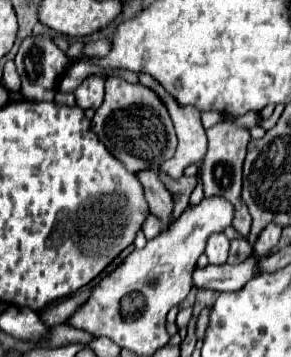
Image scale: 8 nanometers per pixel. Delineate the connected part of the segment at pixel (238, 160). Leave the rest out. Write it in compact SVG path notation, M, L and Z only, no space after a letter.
M225 120L225 122L219 122L217 126L209 128L207 130L207 138L209 138L209 150L207 150L207 156L203 158L203 164L201 164L201 170L203 170L203 176L201 178L203 178L205 192L219 194L219 196L227 198L235 206L233 228L243 238L247 238L247 234L251 230L251 216L249 216L249 210L247 210L245 202L241 200L241 166L243 166L247 142L251 140L249 130L237 128L237 126L233 126L231 122Z

